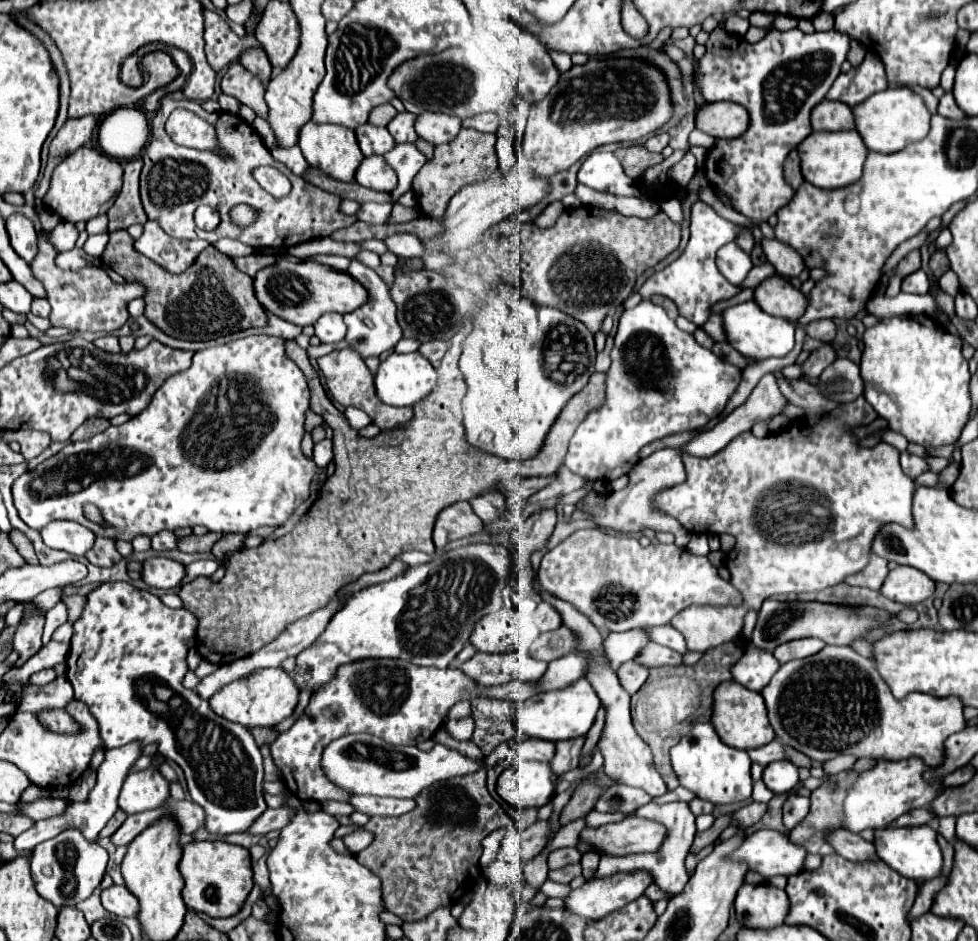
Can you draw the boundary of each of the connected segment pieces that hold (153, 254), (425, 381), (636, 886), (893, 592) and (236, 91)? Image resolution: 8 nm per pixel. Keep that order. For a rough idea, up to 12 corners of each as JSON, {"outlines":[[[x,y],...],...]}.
{"outlines":[[[148,221],[134,249],[172,275],[186,271],[208,241],[176,241]],[[418,351],[392,353],[376,371],[386,405],[422,401],[436,369]],[[650,871],[590,879],[566,909],[602,919],[644,895]],[[908,565],[892,569],[880,593],[902,605],[932,597],[934,581]],[[240,63],[222,77],[222,93],[266,119],[264,85]]]}

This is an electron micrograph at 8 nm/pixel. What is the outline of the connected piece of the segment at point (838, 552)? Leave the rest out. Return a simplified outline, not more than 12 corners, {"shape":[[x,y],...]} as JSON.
{"shape":[[864,397],[712,457],[656,505],[728,533],[742,607],[694,605],[688,651],[748,609],[866,567],[916,483]]}

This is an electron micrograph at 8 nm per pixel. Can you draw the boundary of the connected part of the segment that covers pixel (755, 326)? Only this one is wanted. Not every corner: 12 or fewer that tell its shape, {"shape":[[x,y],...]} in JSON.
{"shape":[[754,301],[728,307],[726,341],[744,357],[784,357],[794,325]]}

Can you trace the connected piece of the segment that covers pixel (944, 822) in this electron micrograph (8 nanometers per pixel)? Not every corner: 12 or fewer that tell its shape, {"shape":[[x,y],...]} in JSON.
{"shape":[[956,817],[938,819],[938,833],[948,843],[956,839]]}

